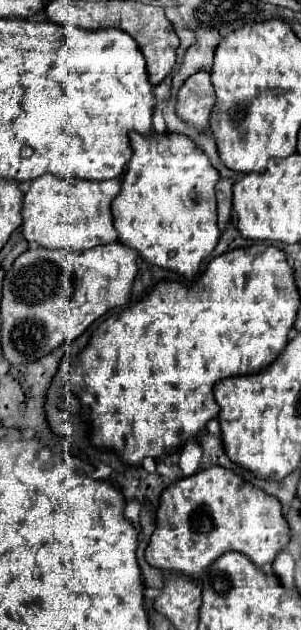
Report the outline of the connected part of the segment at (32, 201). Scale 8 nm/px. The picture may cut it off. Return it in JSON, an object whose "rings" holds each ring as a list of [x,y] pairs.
{"rings":[[[44,174],[30,182],[30,188],[22,200],[22,236],[28,244],[40,248],[66,248],[82,252],[100,244],[118,240],[112,224],[110,204],[120,192],[120,180],[62,180],[52,174]]]}

